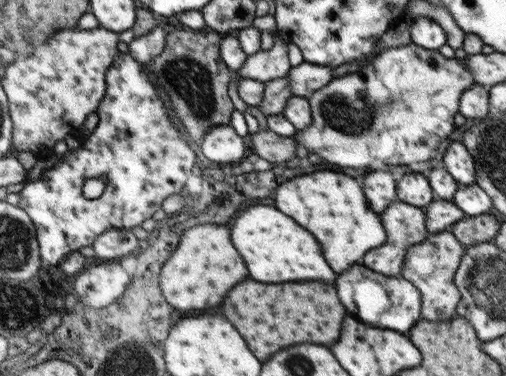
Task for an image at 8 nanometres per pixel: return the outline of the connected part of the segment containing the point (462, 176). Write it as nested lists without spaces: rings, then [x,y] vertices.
[[[454,141],[449,144],[443,161],[445,169],[452,175],[453,180],[458,185],[475,184],[475,160],[468,152],[466,145],[463,145],[463,142]]]

